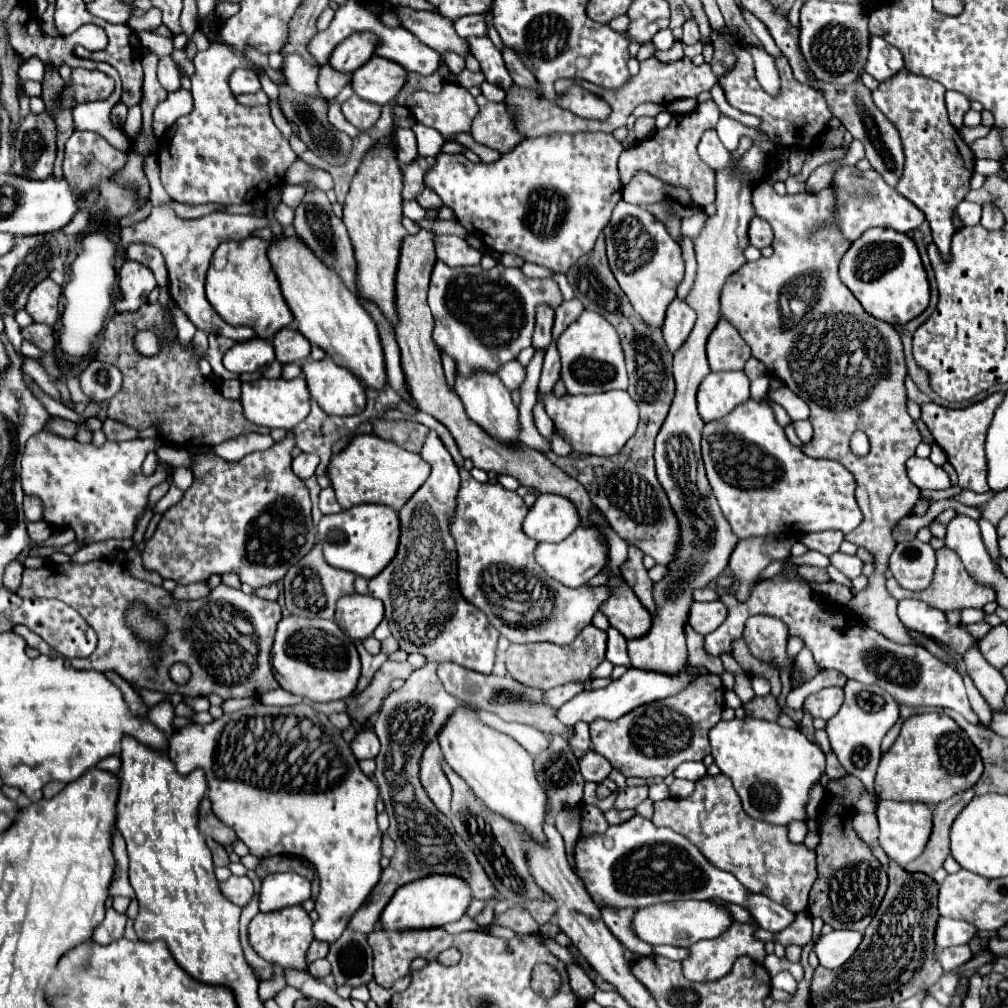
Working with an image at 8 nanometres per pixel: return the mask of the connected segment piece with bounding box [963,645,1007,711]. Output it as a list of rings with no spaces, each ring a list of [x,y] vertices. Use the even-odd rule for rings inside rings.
[[[973,645],[971,649],[965,651],[963,661],[965,661],[969,677],[973,679],[975,687],[981,691],[981,695],[985,697],[989,707],[1003,711],[1003,707],[1005,707],[1003,695],[1007,693],[1007,683],[1005,683],[1003,675],[983,659],[977,645]]]

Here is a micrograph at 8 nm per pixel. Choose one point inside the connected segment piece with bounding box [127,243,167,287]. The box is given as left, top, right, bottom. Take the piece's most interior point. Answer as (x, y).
(145, 254)

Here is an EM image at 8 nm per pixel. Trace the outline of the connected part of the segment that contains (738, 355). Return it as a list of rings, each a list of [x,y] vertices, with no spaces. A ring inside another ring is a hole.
[[[721,319],[707,343],[707,357],[711,371],[715,373],[741,371],[745,361],[751,357],[751,351],[741,335],[725,319]]]

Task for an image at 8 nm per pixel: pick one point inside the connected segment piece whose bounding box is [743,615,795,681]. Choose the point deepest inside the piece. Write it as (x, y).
(766, 637)

